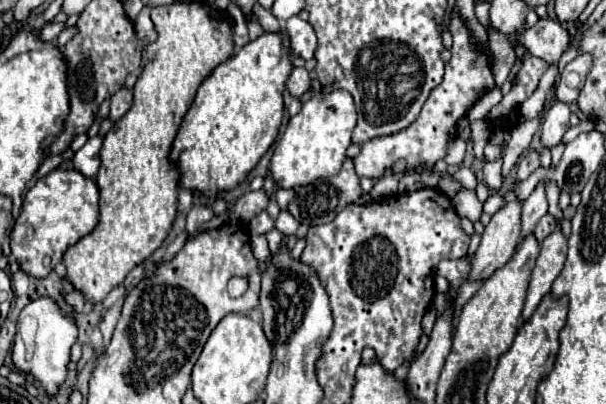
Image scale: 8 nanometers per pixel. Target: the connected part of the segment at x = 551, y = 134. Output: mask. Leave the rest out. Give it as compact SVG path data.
M557 102L555 106L549 108L549 112L545 116L545 122L541 126L541 144L545 148L553 150L555 146L561 144L563 134L569 128L569 114L571 114L571 110L563 102Z

